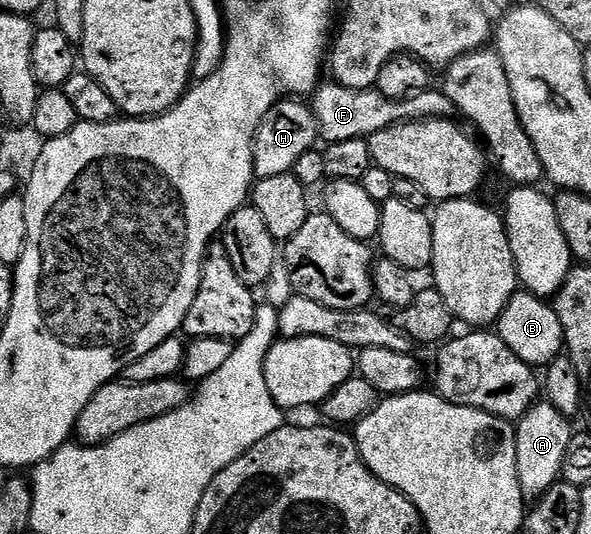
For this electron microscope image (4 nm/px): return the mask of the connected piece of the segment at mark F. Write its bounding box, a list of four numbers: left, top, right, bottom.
[309,80,456,143]

